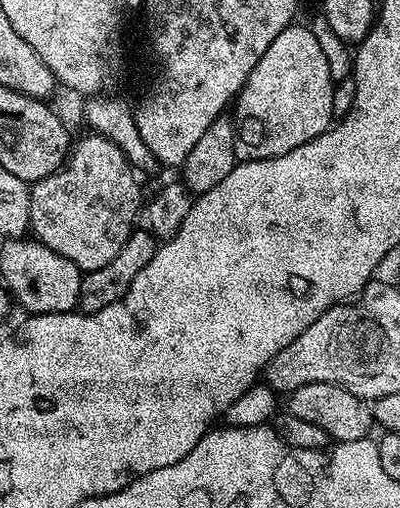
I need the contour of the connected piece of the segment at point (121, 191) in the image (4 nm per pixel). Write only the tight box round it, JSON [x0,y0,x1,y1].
[29,134,141,272]

